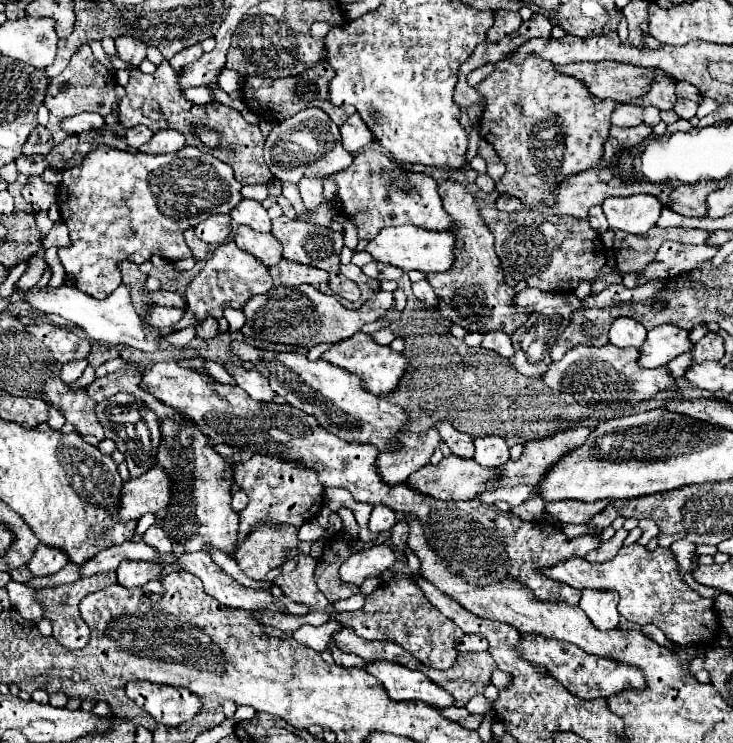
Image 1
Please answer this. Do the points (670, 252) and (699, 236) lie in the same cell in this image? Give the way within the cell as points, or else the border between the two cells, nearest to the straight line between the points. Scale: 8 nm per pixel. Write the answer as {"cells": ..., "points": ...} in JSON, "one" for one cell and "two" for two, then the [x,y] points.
{"cells":"two","points":[[640,274],[653,263],[658,250],[665,241],[674,241],[687,245],[706,244]]}

